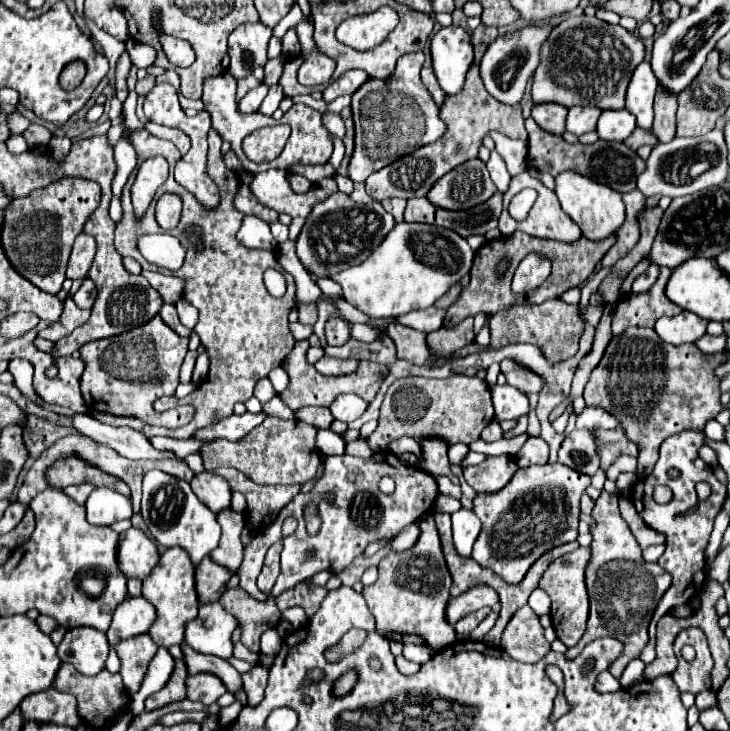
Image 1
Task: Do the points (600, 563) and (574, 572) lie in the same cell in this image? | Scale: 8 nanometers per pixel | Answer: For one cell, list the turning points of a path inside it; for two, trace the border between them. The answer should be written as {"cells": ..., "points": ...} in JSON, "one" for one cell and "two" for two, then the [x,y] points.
{"cells":"two","points":[[569,648],[574,647],[582,639],[586,631],[590,611],[586,586],[587,565],[589,565],[592,557],[590,547]]}

